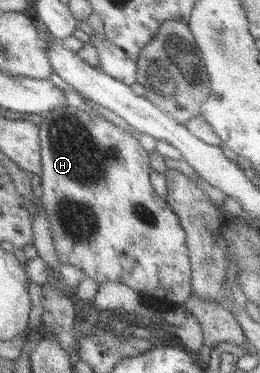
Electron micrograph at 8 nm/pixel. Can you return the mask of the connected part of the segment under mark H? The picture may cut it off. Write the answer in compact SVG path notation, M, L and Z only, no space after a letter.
M68 107L60 109L70 109L70 111L52 110L46 115L42 115L42 121L38 125L40 129L38 133L39 143L39 159L40 159L40 187L42 188L42 195L39 201L46 219L49 223L50 237L52 245L56 254L56 260L61 265L70 265L80 270L84 277L94 281L100 285L104 282L120 283L126 287L133 289L140 295L140 305L155 309L158 312L164 310L166 307L183 307L183 301L186 301L191 296L189 258L187 257L187 247L185 244L185 233L179 224L179 219L172 213L166 202L163 202L157 197L149 183L149 154L139 145L137 139L132 137L130 133L125 132L112 123L101 119L94 119L94 116L89 111L80 111Z

